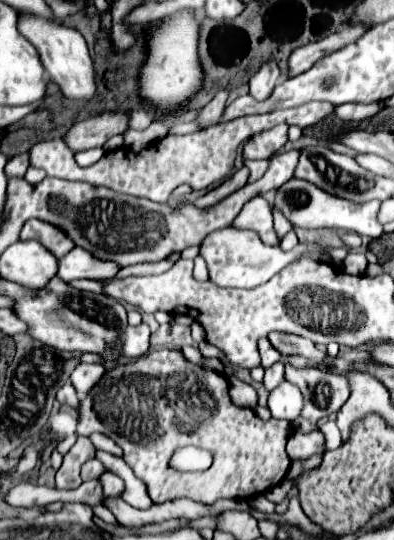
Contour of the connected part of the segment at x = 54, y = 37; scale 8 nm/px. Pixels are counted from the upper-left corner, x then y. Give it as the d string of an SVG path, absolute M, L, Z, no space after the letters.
M19 16L19 32L27 36L27 40L37 48L41 62L45 66L45 72L51 82L55 82L61 90L61 94L69 100L91 100L95 98L97 84L95 84L95 68L93 60L89 56L89 48L85 44L85 38L67 26L51 24L49 20L37 20L37 16Z

